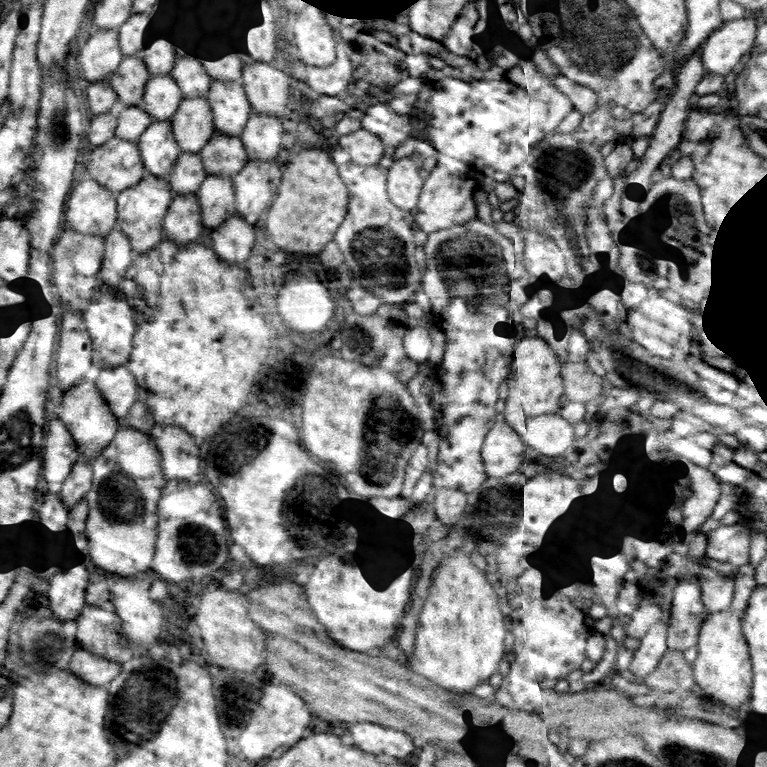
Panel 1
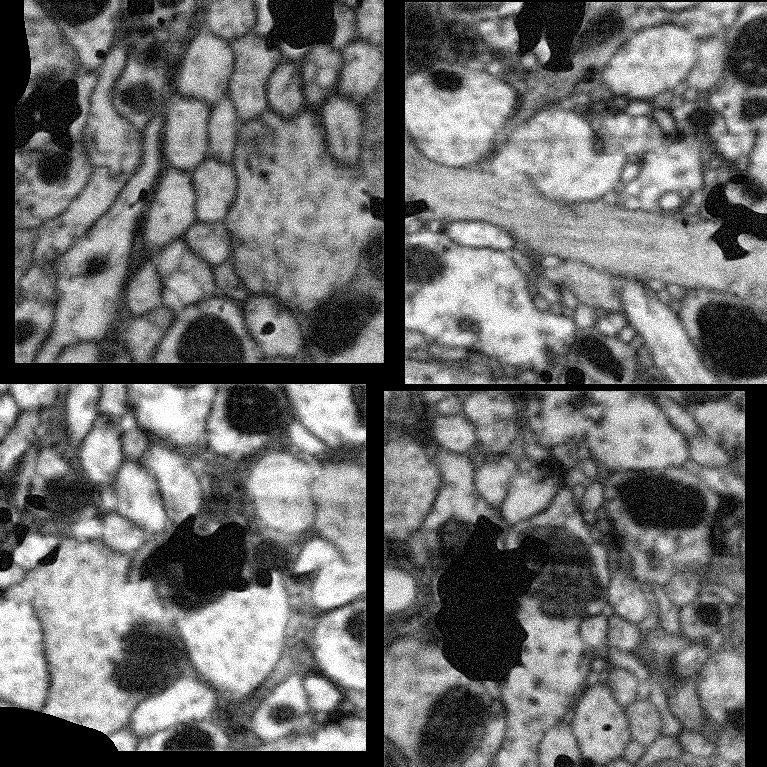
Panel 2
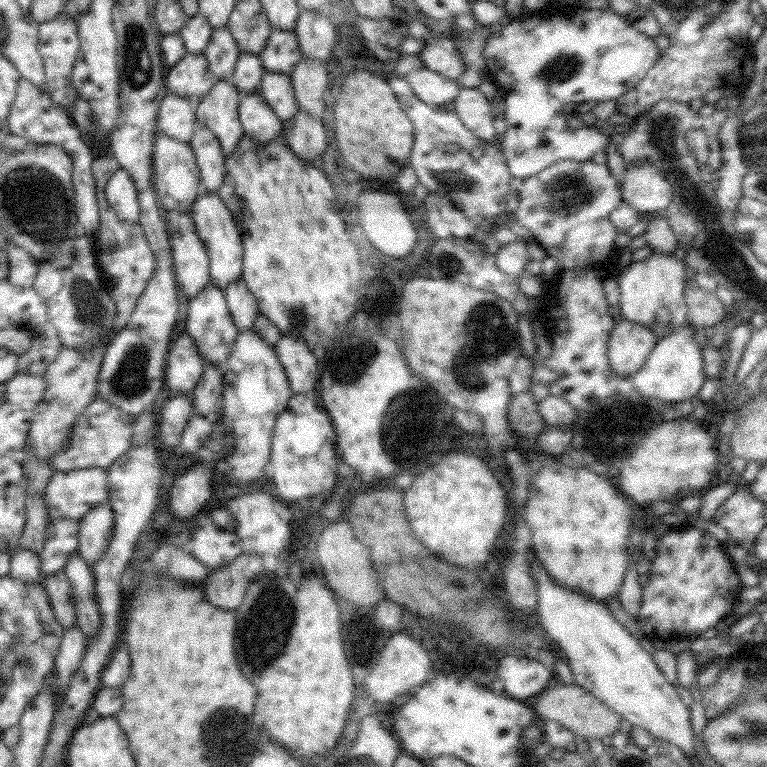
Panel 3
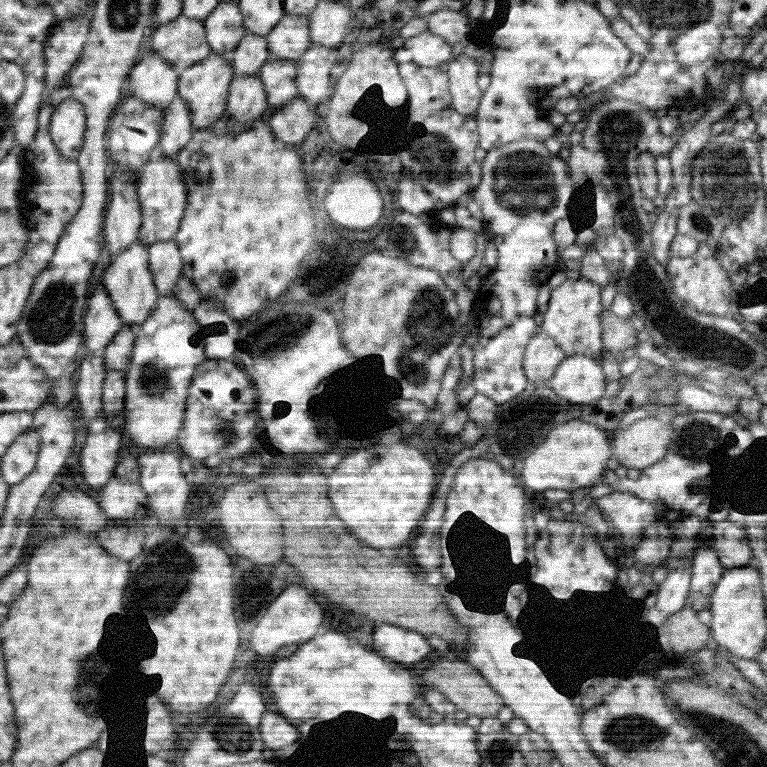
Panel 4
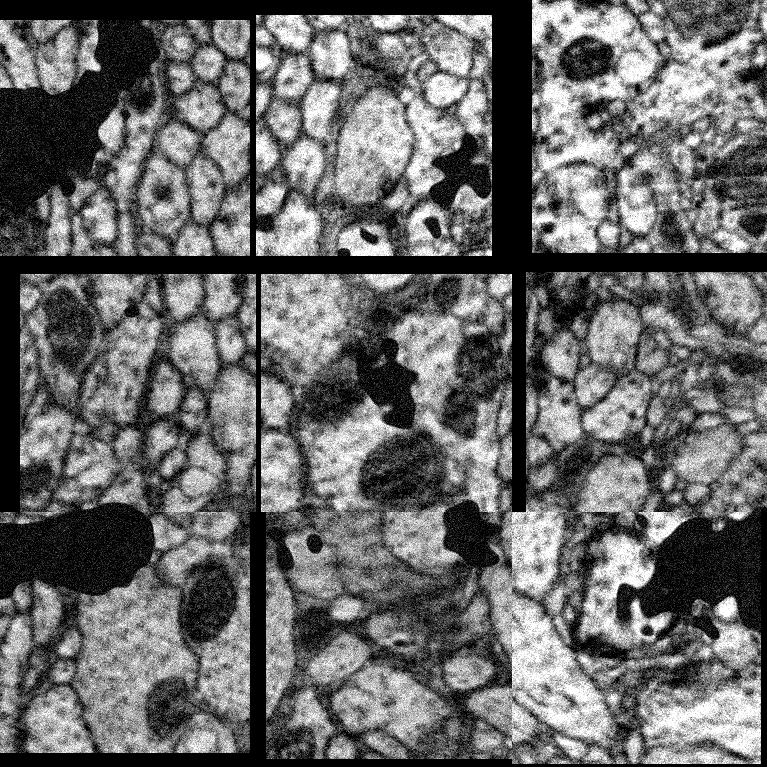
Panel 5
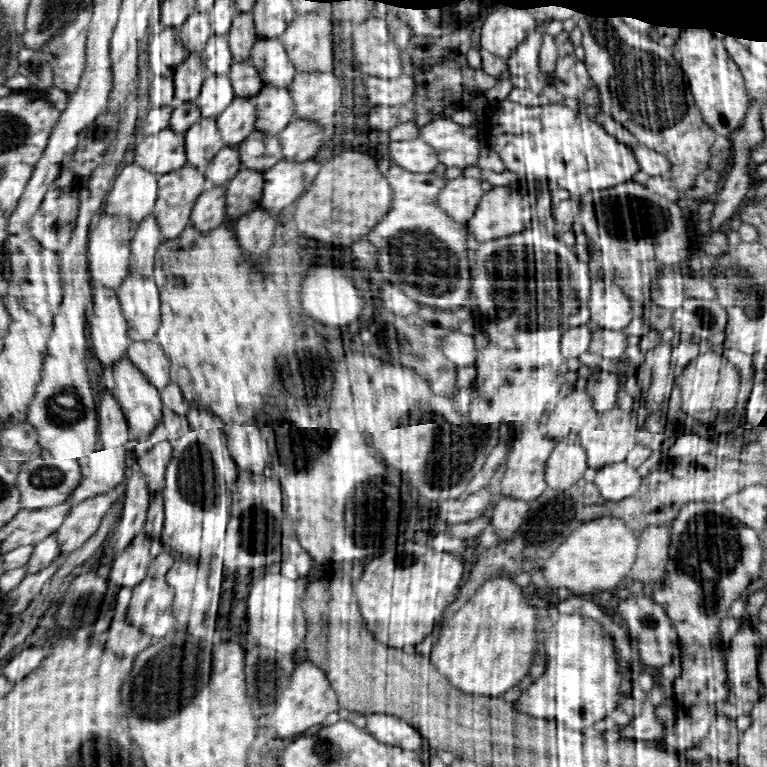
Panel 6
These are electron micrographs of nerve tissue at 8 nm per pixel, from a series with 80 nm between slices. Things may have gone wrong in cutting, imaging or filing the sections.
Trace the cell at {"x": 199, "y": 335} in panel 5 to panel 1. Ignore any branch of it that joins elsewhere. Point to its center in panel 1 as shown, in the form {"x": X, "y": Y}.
{"x": 90, "y": 419}

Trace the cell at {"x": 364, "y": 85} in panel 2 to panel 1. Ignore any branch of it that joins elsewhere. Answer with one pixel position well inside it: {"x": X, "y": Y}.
{"x": 253, "y": 184}

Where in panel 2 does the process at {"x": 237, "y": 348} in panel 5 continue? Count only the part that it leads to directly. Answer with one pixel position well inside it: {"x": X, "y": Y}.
{"x": 211, "y": 240}

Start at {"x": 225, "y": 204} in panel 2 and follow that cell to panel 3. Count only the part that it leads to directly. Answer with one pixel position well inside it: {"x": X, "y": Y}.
{"x": 216, "y": 226}

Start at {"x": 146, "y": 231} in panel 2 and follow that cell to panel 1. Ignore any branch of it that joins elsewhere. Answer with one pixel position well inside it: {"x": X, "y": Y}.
{"x": 75, "y": 350}

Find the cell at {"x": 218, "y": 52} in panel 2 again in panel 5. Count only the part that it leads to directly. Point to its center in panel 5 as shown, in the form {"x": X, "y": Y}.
{"x": 181, "y": 144}

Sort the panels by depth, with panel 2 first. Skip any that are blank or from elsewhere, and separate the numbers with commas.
2, 6, 1, 4, 3, 5

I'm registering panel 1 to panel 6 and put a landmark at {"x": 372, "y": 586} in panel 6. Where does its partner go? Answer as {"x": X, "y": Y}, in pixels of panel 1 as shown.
{"x": 328, "y": 591}

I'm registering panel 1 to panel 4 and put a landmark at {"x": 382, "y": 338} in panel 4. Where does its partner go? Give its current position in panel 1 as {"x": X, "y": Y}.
{"x": 343, "y": 438}

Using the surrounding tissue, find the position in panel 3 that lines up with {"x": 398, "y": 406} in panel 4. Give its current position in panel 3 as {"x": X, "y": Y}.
{"x": 461, "y": 421}

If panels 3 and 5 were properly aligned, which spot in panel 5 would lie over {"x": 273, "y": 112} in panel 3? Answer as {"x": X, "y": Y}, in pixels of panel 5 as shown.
{"x": 272, "y": 153}

